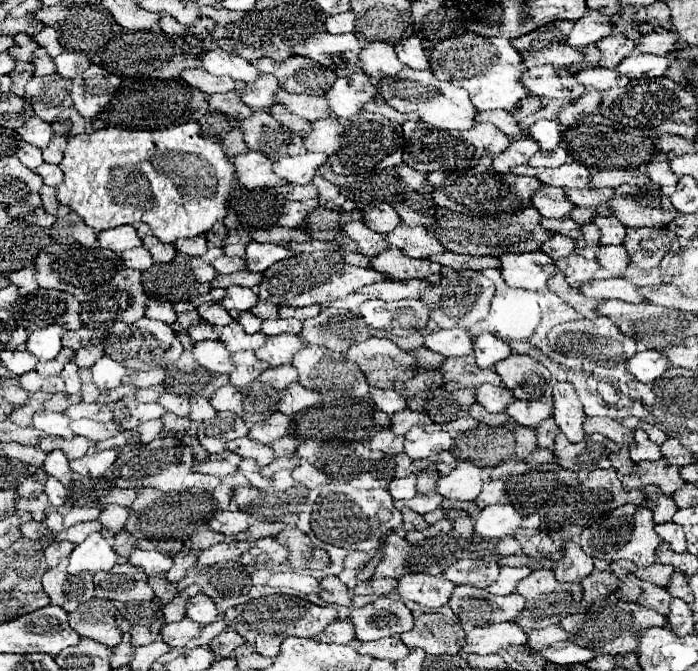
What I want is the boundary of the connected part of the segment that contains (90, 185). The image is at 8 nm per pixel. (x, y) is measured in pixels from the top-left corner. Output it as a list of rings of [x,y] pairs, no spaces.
[[[185,123],[185,125],[175,125],[169,129],[163,127],[149,127],[149,129],[157,129],[157,131],[131,131],[131,129],[121,129],[121,127],[107,127],[107,129],[99,129],[93,131],[89,135],[75,135],[67,139],[67,147],[63,151],[63,161],[59,163],[61,171],[63,171],[63,183],[57,185],[57,201],[61,205],[67,205],[71,211],[79,213],[79,217],[85,221],[85,225],[89,225],[95,231],[105,231],[111,227],[119,227],[119,225],[133,225],[137,221],[143,221],[151,227],[153,237],[157,237],[163,243],[175,243],[177,239],[185,237],[197,237],[201,233],[211,231],[211,227],[217,221],[223,221],[223,217],[227,215],[227,199],[231,195],[231,191],[235,189],[235,169],[233,163],[227,161],[227,155],[223,153],[223,145],[217,139],[205,139],[201,137],[201,127],[197,123]]]

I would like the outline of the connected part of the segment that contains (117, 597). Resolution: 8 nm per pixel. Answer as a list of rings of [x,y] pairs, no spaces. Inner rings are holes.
[[[117,563],[107,573],[95,573],[95,597],[111,601],[151,601],[153,591],[147,585],[147,575],[125,563]]]

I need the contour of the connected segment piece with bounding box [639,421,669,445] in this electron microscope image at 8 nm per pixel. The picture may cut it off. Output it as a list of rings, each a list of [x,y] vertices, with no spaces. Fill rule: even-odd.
[[[639,421],[639,427],[645,429],[645,433],[649,435],[649,439],[651,439],[653,443],[659,443],[659,445],[661,445],[665,439],[669,439],[657,425],[651,425],[651,423],[647,423],[647,421]]]

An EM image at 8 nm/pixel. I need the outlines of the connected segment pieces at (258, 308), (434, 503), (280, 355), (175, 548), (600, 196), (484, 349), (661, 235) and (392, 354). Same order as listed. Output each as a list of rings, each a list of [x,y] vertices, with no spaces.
[[[259,301],[259,303],[257,303],[257,305],[253,305],[249,311],[251,311],[253,315],[261,317],[261,319],[279,317],[279,309],[277,309],[273,303],[269,303],[269,301]]]
[[[431,491],[431,493],[417,493],[417,497],[413,497],[413,499],[395,501],[395,507],[397,509],[409,507],[409,509],[417,511],[419,515],[425,515],[429,511],[435,511],[441,505],[441,501],[443,501],[443,497],[439,497],[439,493],[435,493],[435,491]]]
[[[285,333],[285,335],[277,335],[277,337],[267,339],[267,343],[255,351],[255,357],[269,363],[271,367],[279,367],[279,365],[291,363],[291,357],[303,345],[305,343],[299,335],[287,335]]]
[[[167,539],[167,541],[159,541],[157,543],[157,551],[163,551],[165,555],[169,555],[169,557],[173,557],[173,555],[177,555],[179,551],[181,551],[181,547],[183,547],[183,543],[181,541],[175,541],[175,539]]]
[[[567,189],[567,197],[577,207],[597,207],[609,201],[613,189]]]
[[[485,331],[475,337],[471,355],[475,357],[475,365],[479,365],[481,369],[489,369],[497,361],[507,359],[511,355],[511,347],[505,341],[501,341],[499,337]]]
[[[661,227],[627,229],[623,247],[631,255],[631,265],[641,269],[655,269],[663,255],[671,249],[675,235]]]
[[[369,337],[351,345],[345,357],[359,365],[371,387],[389,389],[395,383],[403,383],[417,373],[415,359],[409,351],[397,347],[389,339]]]

